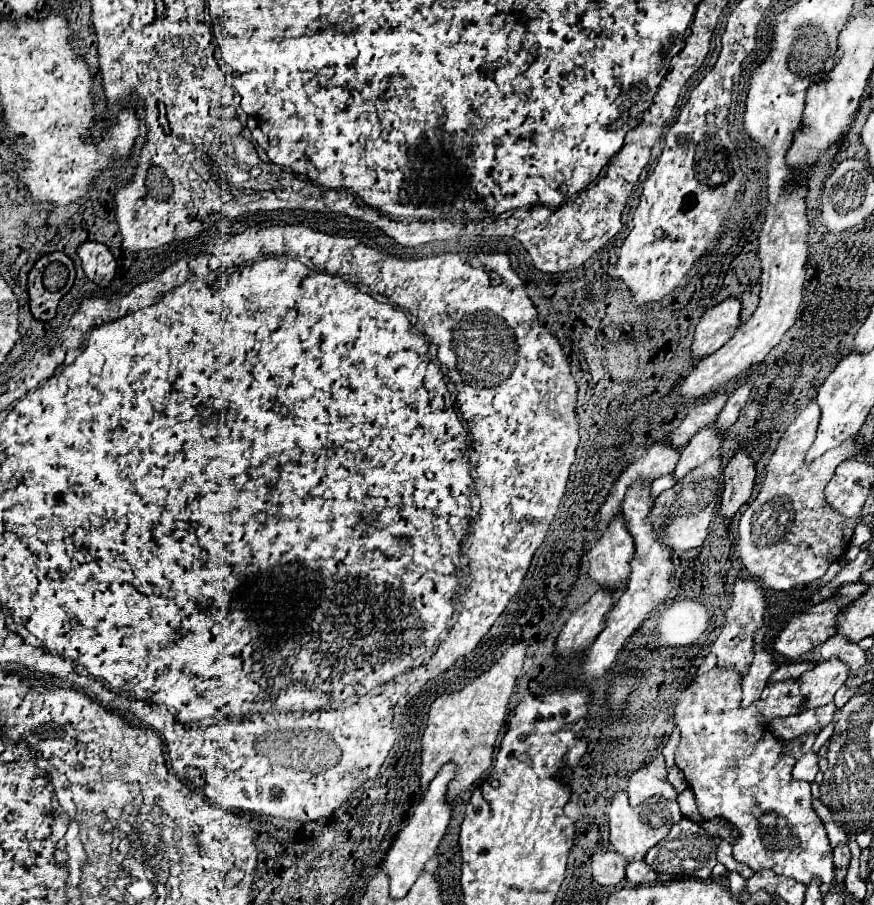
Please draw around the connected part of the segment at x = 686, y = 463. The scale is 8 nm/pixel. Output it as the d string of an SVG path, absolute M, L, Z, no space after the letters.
M704 428L698 434L694 434L688 446L682 448L680 460L674 470L674 478L682 480L690 470L704 464L710 456L714 456L720 450L722 442L724 442L724 434L718 432L716 428Z

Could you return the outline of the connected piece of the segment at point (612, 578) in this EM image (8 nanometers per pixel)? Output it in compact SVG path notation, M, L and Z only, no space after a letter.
M614 516L594 546L588 550L588 574L606 588L624 590L630 576L634 540L626 528L624 516Z

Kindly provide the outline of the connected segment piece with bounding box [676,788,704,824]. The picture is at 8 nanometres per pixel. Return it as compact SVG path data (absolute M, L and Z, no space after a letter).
M688 788L688 790L684 790L682 794L678 794L678 804L680 804L680 810L682 810L682 814L688 818L688 820L692 820L692 822L696 822L696 824L702 824L704 822L704 818L702 816L698 816L698 808L696 808L696 802L694 802L694 794L692 794L692 790Z

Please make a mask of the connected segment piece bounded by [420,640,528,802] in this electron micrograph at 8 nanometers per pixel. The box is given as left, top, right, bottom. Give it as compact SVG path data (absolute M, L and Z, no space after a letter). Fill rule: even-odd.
M524 640L512 642L498 658L498 662L492 664L486 672L482 672L478 678L474 678L464 690L454 694L444 694L432 704L428 726L422 738L422 766L420 766L422 788L430 784L430 780L446 762L454 760L458 770L456 770L456 778L448 788L448 800L454 802L460 792L464 792L476 780L480 780L484 772L492 766L496 738L504 726L508 700L514 692L516 678L520 676L526 658L526 648L528 646Z

